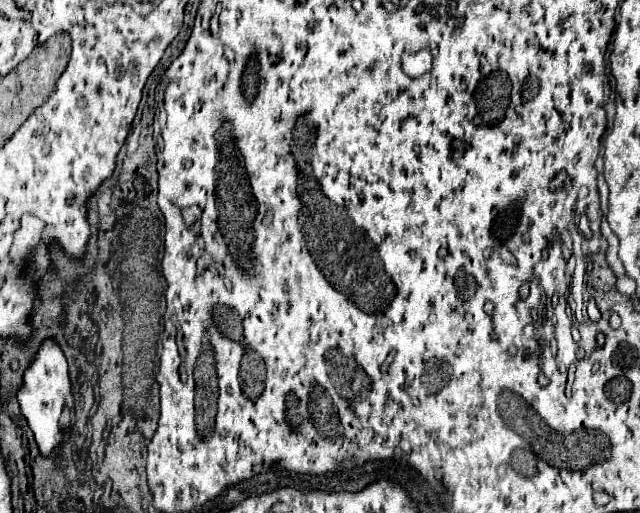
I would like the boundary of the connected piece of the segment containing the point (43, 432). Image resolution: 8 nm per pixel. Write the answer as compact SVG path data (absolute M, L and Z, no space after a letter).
M52 338L42 340L38 352L30 360L28 368L24 370L22 386L16 392L16 398L18 398L18 404L20 404L24 418L28 420L28 426L34 432L34 438L38 442L42 456L50 456L56 450L56 446L62 442L60 416L66 408L72 410L72 406L74 406L72 384L70 384L70 378L68 378L68 362L66 362L60 346Z

